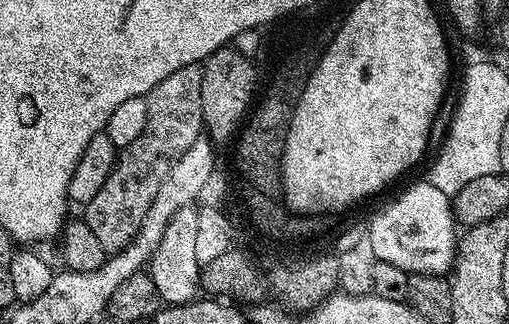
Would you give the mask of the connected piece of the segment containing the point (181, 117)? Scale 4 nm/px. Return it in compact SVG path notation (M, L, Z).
M190 64L176 70L176 74L168 74L164 82L160 82L145 96L148 122L144 122L140 138L121 149L112 174L104 186L96 190L96 198L84 206L86 224L92 226L92 234L96 234L106 253L120 252L133 242L134 235L148 214L148 206L152 206L162 183L169 180L173 164L188 150L188 146L203 135L201 81L201 67Z

